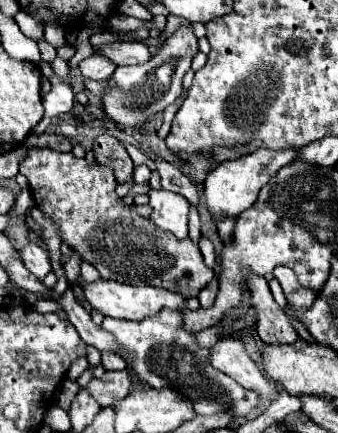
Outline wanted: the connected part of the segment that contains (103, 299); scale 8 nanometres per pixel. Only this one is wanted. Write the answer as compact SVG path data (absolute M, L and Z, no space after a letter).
M100 278L96 282L86 282L82 286L82 292L96 312L104 316L112 316L112 318L122 318L122 320L146 318L148 314L154 314L162 306L170 306L172 310L184 310L184 296L172 294L168 290L160 290L154 286L132 286L132 284L120 284L116 280Z

